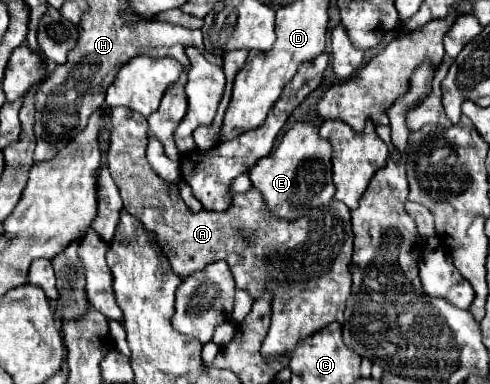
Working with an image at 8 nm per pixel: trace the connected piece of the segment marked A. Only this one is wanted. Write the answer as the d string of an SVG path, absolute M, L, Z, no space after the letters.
M114 108L112 122L108 166L124 200L124 210L138 216L146 230L156 234L172 270L184 280L212 260L224 260L232 270L238 290L246 290L254 300L260 292L270 290L272 320L262 342L266 360L290 360L300 340L314 336L332 322L342 324L342 308L352 292L348 264L354 242L350 210L342 202L330 202L296 222L286 222L270 214L256 190L248 190L232 198L230 210L202 210L194 214L182 202L178 190L166 186L146 160L146 118L130 108Z

